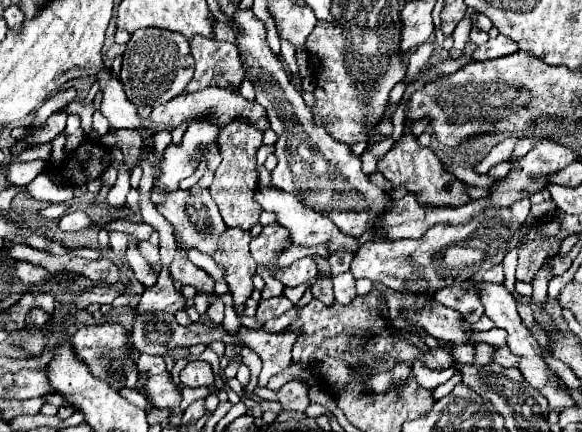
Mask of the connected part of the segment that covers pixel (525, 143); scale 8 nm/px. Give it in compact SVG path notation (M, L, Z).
M522 138L518 144L516 144L516 148L514 148L514 152L512 152L512 156L510 156L510 160L516 160L516 158L522 158L532 146L536 144L536 140L532 140L532 138Z

